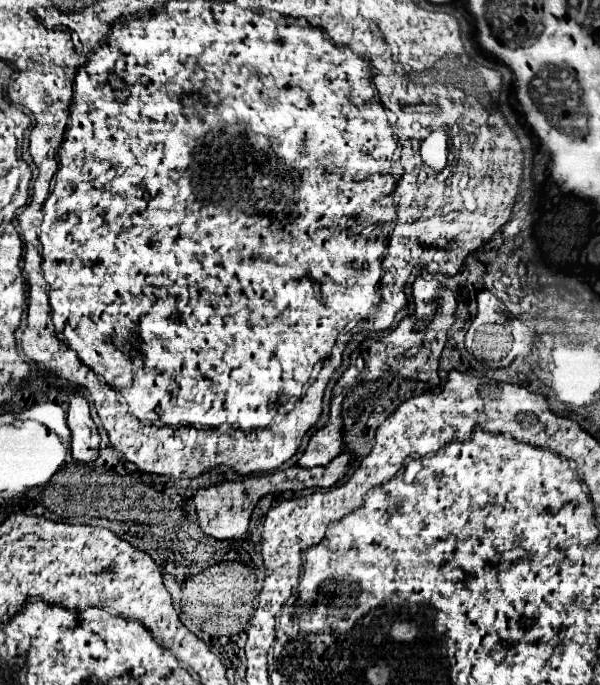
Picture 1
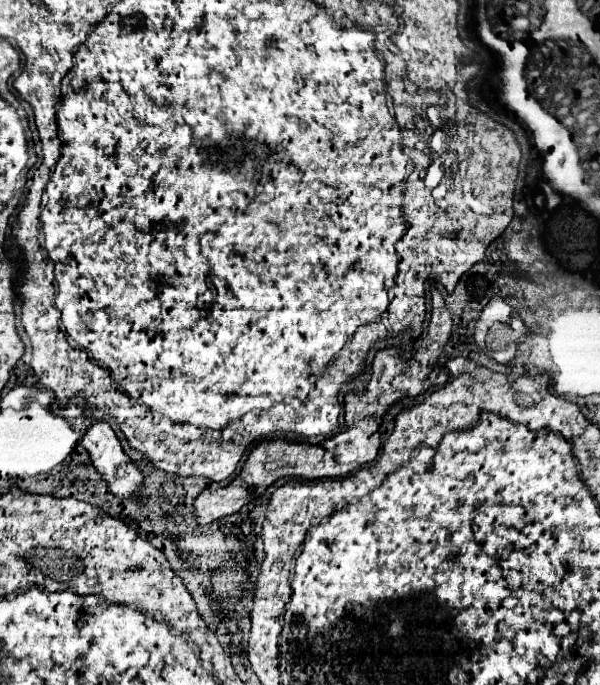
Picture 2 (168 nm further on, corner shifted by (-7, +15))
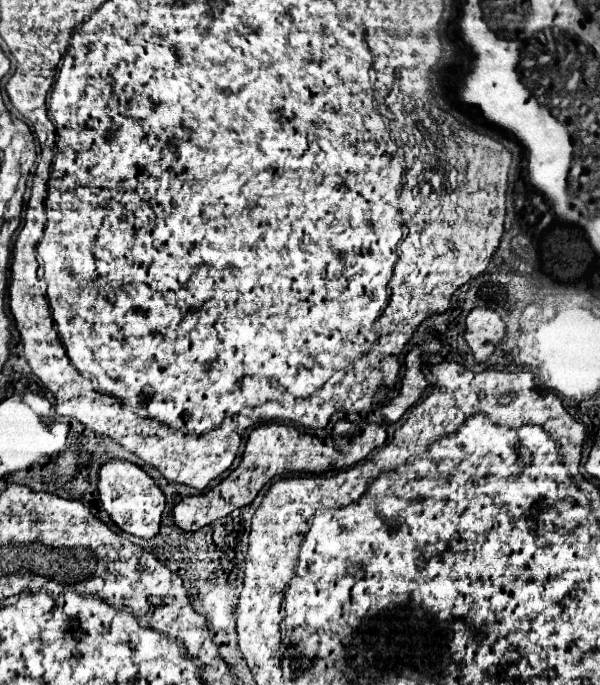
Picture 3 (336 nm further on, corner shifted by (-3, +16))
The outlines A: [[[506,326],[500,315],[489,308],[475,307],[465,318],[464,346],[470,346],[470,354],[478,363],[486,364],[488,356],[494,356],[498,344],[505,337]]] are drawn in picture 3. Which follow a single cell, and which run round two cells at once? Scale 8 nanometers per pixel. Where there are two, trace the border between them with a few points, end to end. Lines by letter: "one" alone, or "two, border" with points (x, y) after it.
A: one

